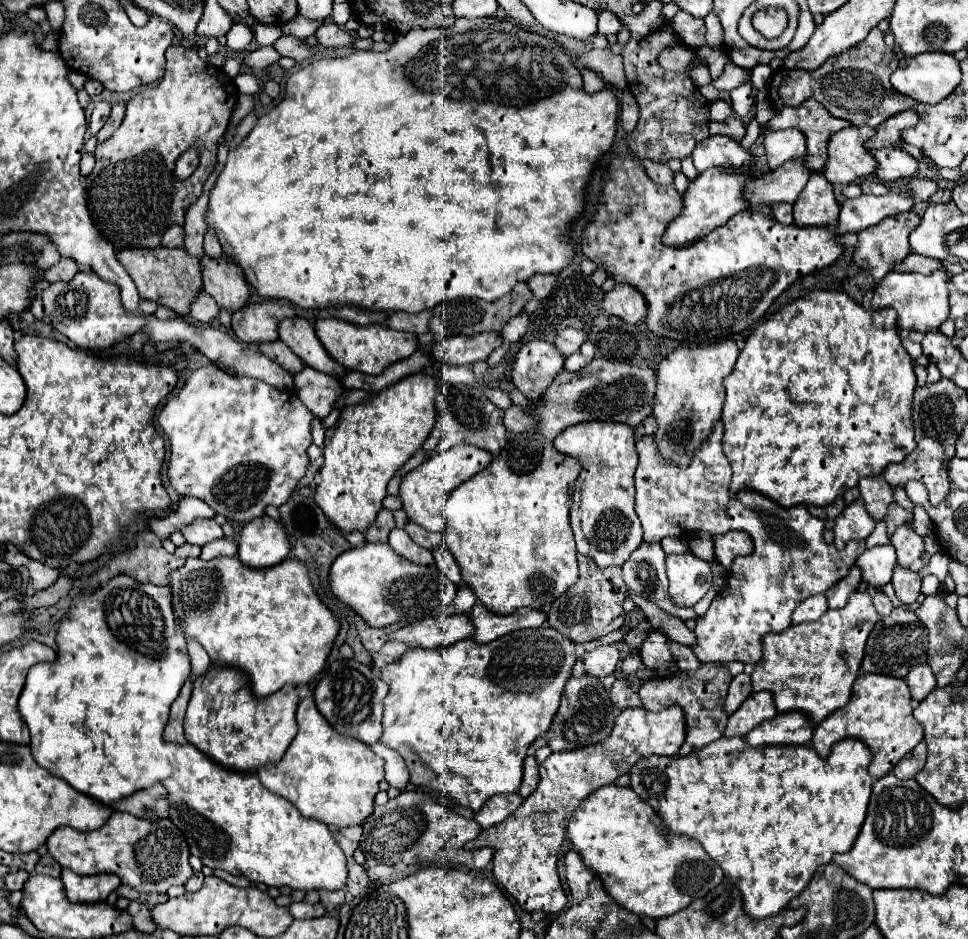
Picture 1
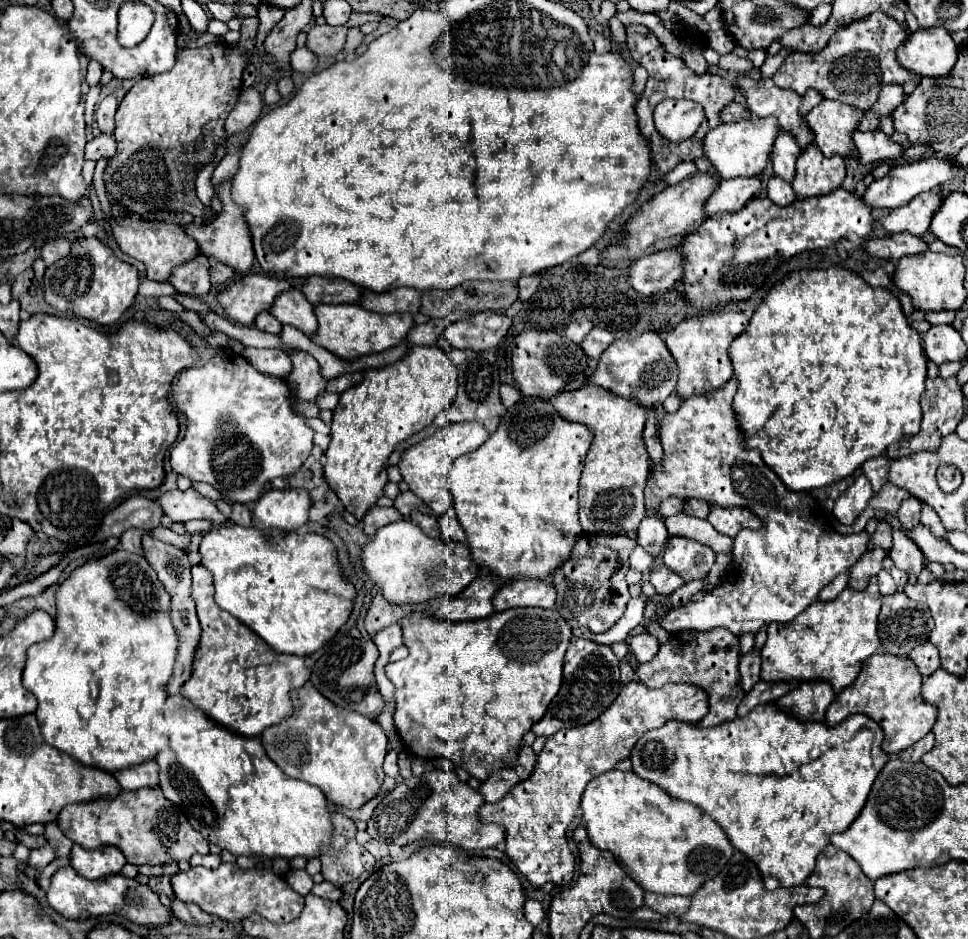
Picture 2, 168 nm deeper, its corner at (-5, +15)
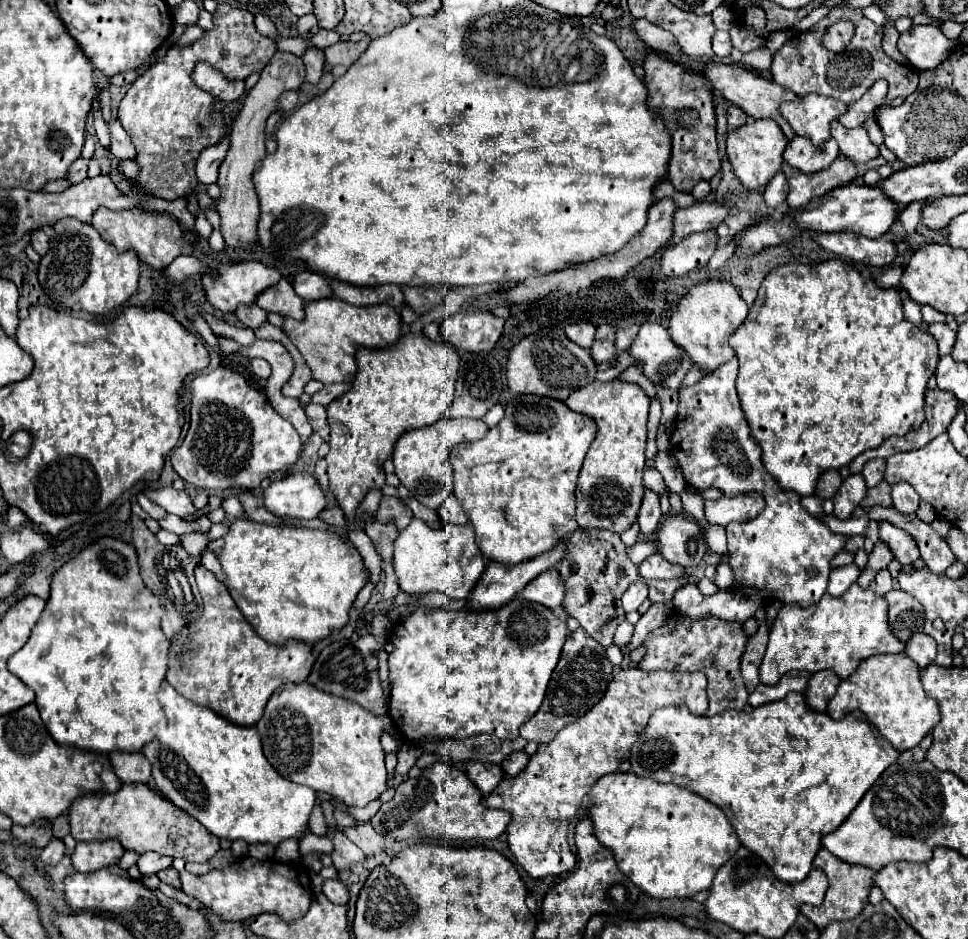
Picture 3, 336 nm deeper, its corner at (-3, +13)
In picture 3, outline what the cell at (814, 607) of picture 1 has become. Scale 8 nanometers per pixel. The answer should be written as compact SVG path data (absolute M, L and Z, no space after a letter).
M847 564L847 566L839 566L831 570L829 576L829 586L827 586L827 594L831 596L841 596L847 592L847 588L859 578L861 570L855 564Z

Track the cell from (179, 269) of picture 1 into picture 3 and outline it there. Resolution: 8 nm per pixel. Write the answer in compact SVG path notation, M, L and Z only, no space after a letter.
M99 208L93 214L95 230L101 234L103 240L113 244L119 252L135 250L139 260L147 262L153 270L163 270L169 266L171 260L175 260L179 254L191 254L193 244L185 240L183 228L177 220L173 220L167 214L151 214L145 210L109 210Z

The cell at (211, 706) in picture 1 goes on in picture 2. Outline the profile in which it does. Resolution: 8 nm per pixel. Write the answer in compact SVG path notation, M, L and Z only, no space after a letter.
M201 564L193 566L191 574L193 598L203 632L193 658L193 672L181 686L181 694L221 726L241 736L261 736L267 726L279 724L289 712L293 712L289 692L301 688L309 680L305 658L269 650L269 646L265 646L253 630L241 624L241 620L217 608L213 600L213 574L207 568Z

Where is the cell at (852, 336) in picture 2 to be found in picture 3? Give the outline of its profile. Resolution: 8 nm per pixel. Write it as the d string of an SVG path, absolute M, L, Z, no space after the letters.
M839 258L821 262L815 266L785 264L785 266L771 270L759 288L757 302L749 310L747 320L729 338L729 344L733 346L733 350L739 358L737 392L739 392L741 408L743 408L745 418L751 428L751 436L763 450L761 460L763 460L767 472L777 480L777 484L783 490L793 490L801 496L809 496L815 492L815 484L823 472L849 466L853 458L857 458L865 450L881 446L889 436L905 436L911 430L917 430L925 418L923 406L925 406L927 380L935 372L937 360L939 360L935 338L931 338L919 326L915 326L903 318L903 306L901 306L899 292L895 288L889 288L889 290L879 288L873 280L867 280L857 270L853 270L847 262L843 262Z

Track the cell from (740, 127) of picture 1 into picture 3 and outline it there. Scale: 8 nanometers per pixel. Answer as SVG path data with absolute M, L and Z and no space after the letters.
M729 106L729 110L727 110L727 124L729 124L729 128L739 128L745 122L749 122L749 116L741 108Z

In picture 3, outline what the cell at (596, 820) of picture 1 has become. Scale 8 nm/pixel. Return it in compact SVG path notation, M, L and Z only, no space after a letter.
M611 772L595 782L587 802L597 840L613 852L619 870L653 898L687 898L701 890L709 890L719 866L741 846L721 808L675 784L661 784L633 772Z

